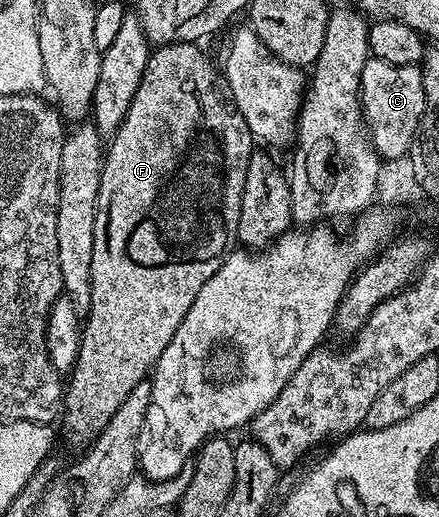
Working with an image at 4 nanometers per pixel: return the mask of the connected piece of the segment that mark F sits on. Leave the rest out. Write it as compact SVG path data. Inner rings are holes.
M198 43L161 44L152 51L149 62L145 66L145 74L141 74L141 86L137 86L137 94L133 94L133 102L129 102L129 110L121 122L121 126L110 137L105 148L103 168L99 171L99 189L95 203L95 221L93 222L93 262L91 263L91 297L89 310L81 326L79 337L79 353L75 365L71 367L65 380L61 421L63 432L71 444L90 445L101 434L101 430L117 414L117 406L129 398L133 386L142 383L154 369L155 363L161 358L165 346L177 334L177 326L189 314L189 306L201 294L201 286L217 274L223 264L223 257L228 255L233 241L236 239L237 222L241 218L241 198L245 186L245 174L249 168L249 158L253 151L253 137L249 126L245 126L245 118L231 103L228 93L221 87L221 76L211 65L206 54L199 49Z

